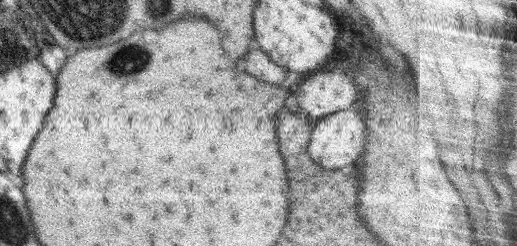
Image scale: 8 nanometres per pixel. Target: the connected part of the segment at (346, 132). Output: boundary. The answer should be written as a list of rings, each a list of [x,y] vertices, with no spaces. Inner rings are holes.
[[[356,107],[326,115],[315,122],[308,144],[308,153],[317,165],[327,169],[341,170],[349,164],[355,164],[365,152],[366,130],[364,113]]]

